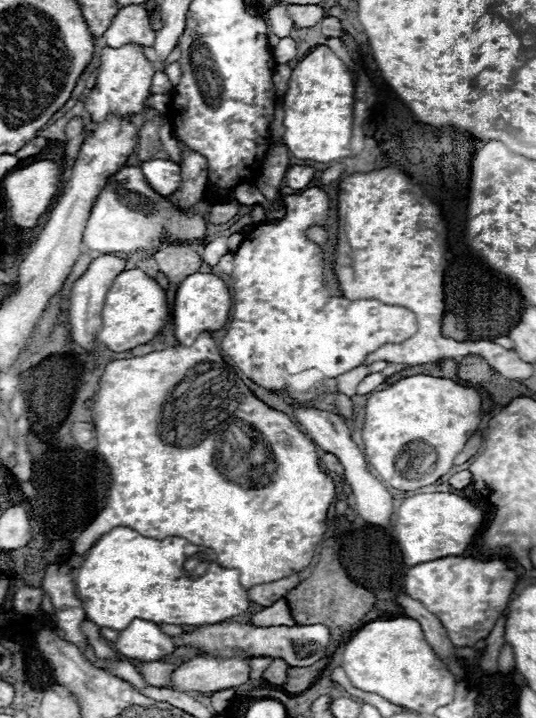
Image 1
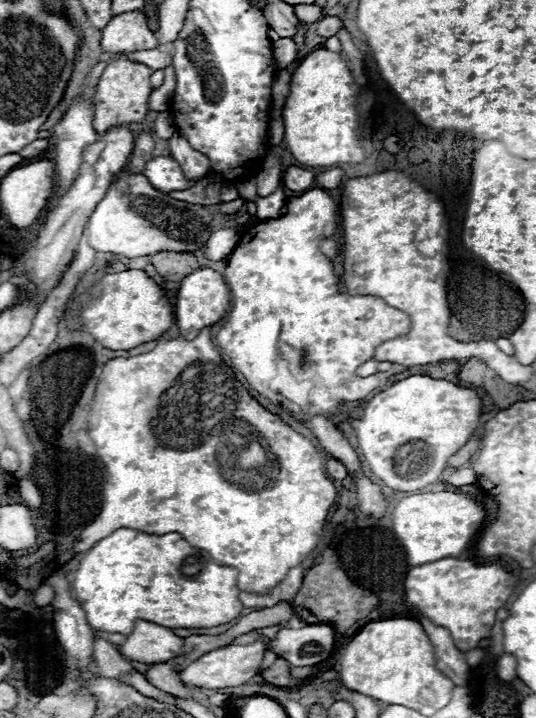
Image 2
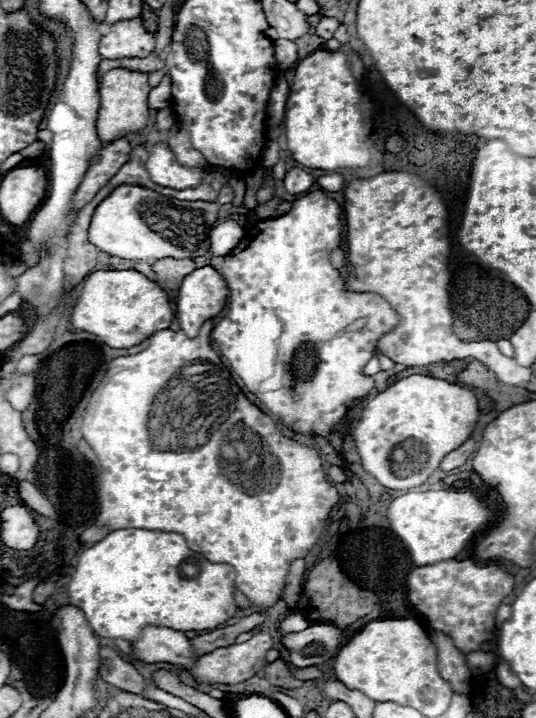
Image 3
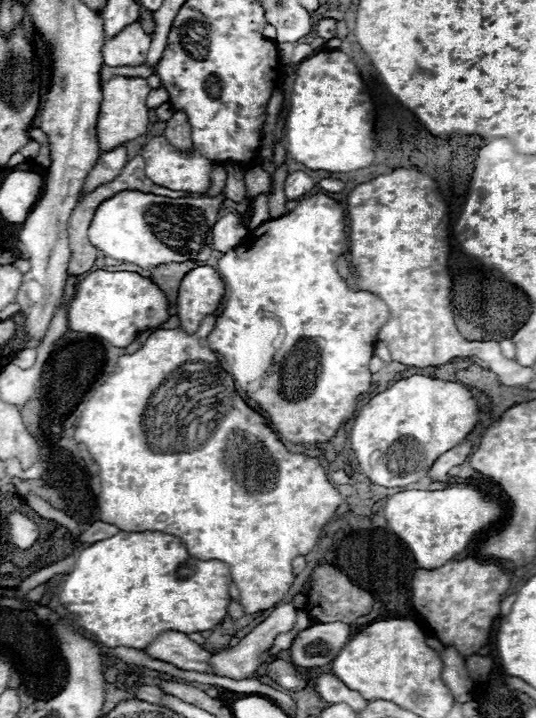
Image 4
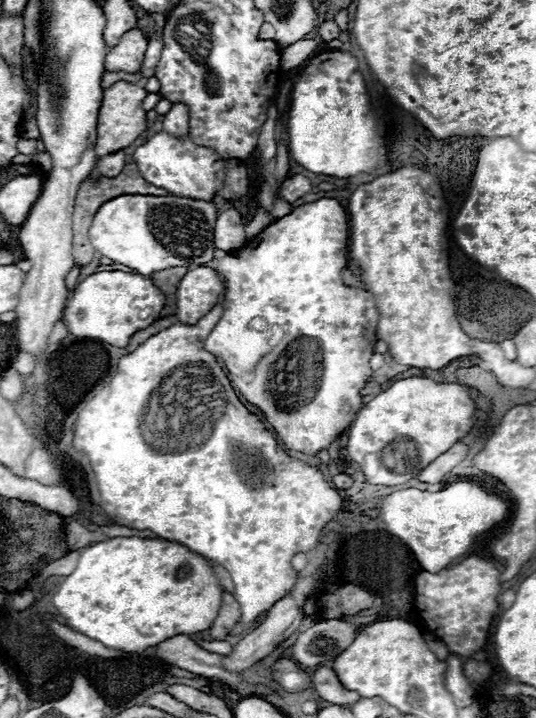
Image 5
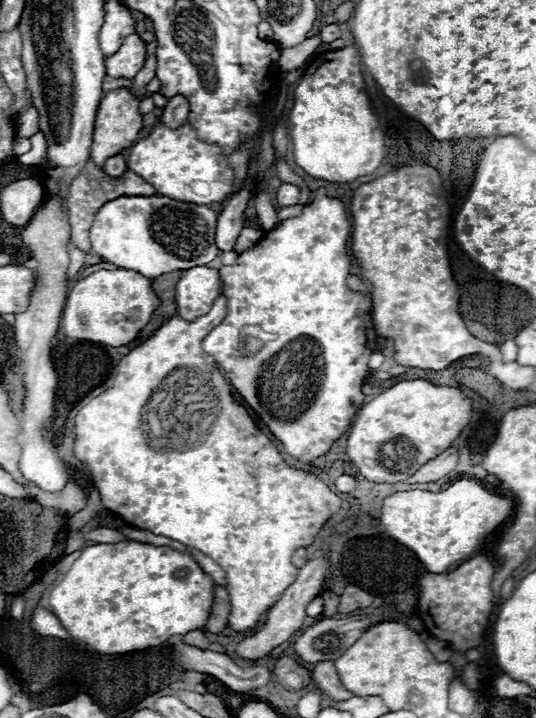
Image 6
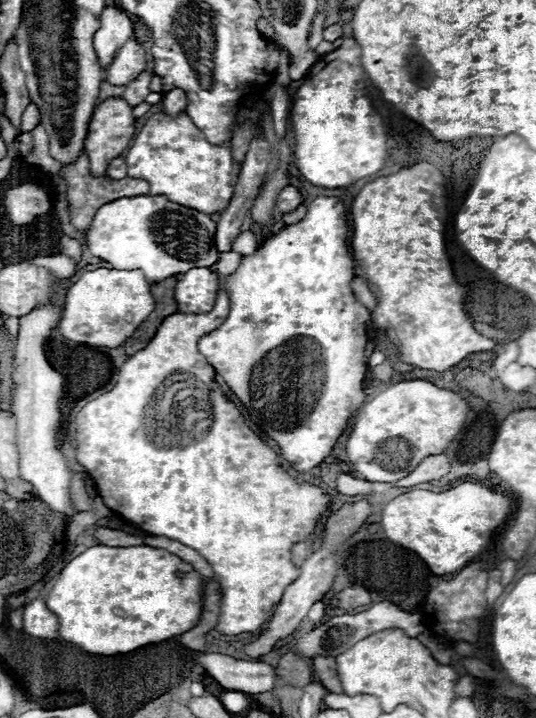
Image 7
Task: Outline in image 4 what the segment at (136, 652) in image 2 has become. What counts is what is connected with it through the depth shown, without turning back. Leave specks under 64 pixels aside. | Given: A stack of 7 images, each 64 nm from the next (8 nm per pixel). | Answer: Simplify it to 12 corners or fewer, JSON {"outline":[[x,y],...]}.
{"outline":[[182,632],[158,636],[146,652],[182,670],[212,674],[212,654]]}

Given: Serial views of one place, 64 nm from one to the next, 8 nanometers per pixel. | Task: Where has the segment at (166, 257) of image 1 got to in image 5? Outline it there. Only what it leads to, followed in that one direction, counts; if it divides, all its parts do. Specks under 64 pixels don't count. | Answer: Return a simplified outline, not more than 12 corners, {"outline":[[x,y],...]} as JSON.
{"outline":[[188,266],[150,276],[166,296],[162,316],[176,314],[176,286]]}

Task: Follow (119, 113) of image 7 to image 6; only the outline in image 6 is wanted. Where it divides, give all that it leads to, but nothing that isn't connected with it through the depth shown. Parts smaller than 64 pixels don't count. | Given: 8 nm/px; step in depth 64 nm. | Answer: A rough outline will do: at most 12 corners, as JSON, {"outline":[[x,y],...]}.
{"outline":[[128,88],[102,96],[90,160],[100,168],[142,128]]}

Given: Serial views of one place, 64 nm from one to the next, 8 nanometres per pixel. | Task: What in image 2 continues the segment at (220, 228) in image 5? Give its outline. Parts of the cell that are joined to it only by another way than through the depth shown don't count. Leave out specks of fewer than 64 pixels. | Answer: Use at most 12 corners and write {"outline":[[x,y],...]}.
{"outline":[[236,228],[214,230],[206,254],[222,260],[240,242]]}

